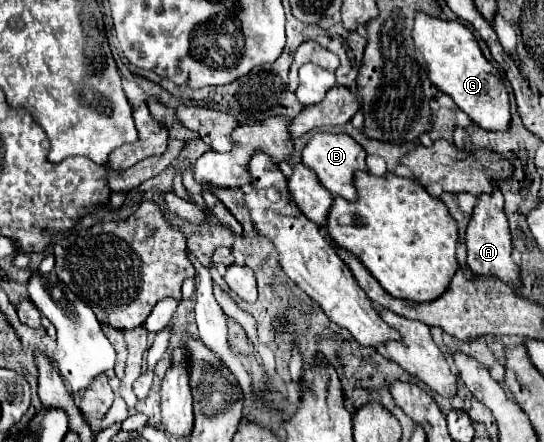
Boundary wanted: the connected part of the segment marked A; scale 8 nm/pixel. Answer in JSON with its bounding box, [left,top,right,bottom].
[466,188,518,286]

